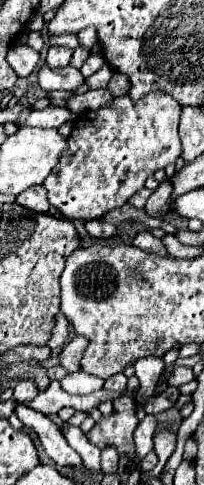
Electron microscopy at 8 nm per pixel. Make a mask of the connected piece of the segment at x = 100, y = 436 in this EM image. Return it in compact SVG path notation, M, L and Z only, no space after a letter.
M119 397L113 405L117 413L113 417L103 417L103 421L99 421L87 437L97 447L115 445L119 453L129 453L133 457L133 431L139 423L135 417L135 401L131 397Z

